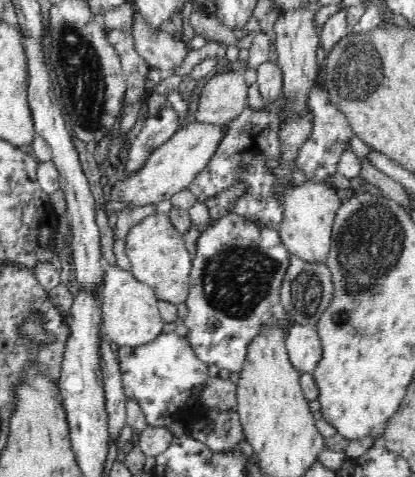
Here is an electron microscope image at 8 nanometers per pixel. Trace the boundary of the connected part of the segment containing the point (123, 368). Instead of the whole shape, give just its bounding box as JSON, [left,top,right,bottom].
[118,332,210,427]

